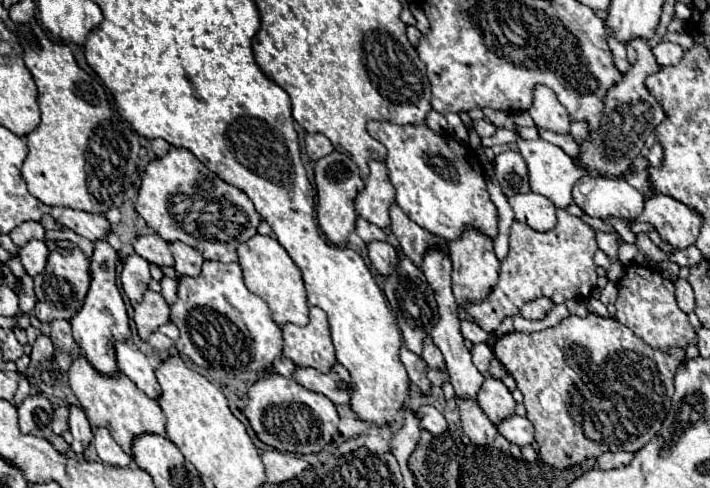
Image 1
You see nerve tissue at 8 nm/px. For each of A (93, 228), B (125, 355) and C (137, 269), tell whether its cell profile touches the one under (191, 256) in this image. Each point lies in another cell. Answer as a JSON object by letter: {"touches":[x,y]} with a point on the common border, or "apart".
{"A":"apart","B":"apart","C":"apart"}

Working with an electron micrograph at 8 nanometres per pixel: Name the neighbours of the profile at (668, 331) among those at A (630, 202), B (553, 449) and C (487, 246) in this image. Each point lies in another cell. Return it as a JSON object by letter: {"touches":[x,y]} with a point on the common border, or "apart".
{"A":"apart","B":{"touches":[643,339]},"C":"apart"}

